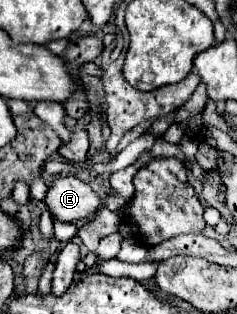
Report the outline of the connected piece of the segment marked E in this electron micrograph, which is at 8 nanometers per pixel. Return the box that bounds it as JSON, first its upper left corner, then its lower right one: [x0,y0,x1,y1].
[44,176,102,222]

